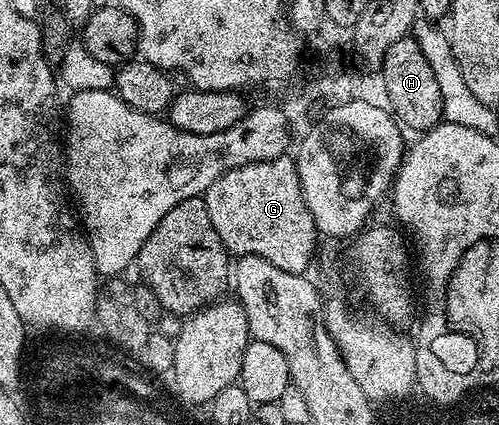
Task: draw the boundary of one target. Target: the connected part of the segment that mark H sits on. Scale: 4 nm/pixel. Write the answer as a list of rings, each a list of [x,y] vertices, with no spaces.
[[[411,36],[394,40],[394,44],[386,48],[386,56],[379,73],[384,74],[387,105],[405,127],[413,126],[416,132],[427,132],[441,122],[444,116],[442,88],[438,88],[438,80],[434,77],[434,68],[430,68],[430,60],[422,56],[422,48],[418,48],[418,44]]]

